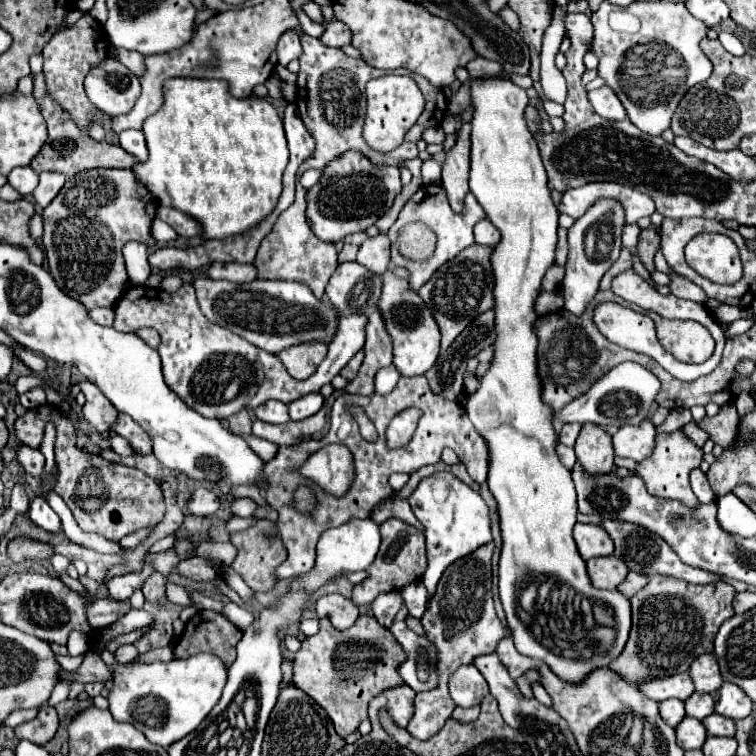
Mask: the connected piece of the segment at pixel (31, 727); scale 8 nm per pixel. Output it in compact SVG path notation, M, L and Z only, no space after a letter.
M42 706L34 720L28 720L14 728L14 736L20 740L30 740L34 744L46 744L54 738L58 730L58 716L52 706Z

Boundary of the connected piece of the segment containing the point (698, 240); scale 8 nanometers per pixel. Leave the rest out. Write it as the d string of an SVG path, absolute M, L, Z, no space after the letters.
M698 234L686 246L686 262L704 278L716 284L736 284L744 266L740 250L726 234Z

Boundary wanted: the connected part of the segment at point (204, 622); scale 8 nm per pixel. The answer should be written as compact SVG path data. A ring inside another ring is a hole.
M200 610L186 622L186 632L174 646L174 658L190 658L198 652L210 652L218 656L228 668L236 656L236 644L242 638L226 616L212 610Z

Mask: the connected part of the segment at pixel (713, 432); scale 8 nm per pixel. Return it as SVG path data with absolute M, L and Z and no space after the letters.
M728 402L726 406L720 406L720 412L714 418L704 418L698 422L700 428L704 428L710 434L710 440L724 448L732 448L736 444L738 432L740 432L740 418L736 414L734 402Z

